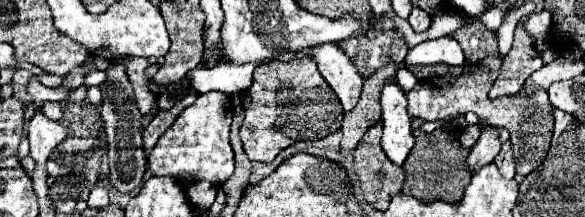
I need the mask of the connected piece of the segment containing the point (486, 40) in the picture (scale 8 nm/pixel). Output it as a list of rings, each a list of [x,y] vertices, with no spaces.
[[[474,18],[470,24],[462,26],[460,30],[452,32],[452,38],[460,42],[466,60],[470,64],[476,64],[478,60],[486,56],[498,54],[498,38],[494,30],[488,30],[478,18]]]

